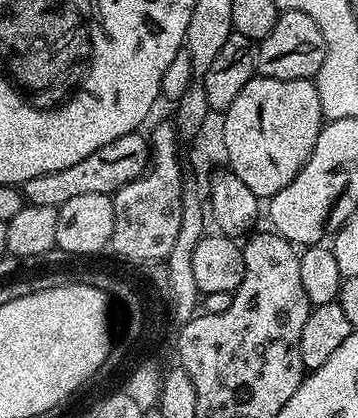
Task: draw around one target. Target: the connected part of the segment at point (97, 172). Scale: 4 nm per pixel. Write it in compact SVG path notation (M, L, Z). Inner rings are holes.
M141 131L129 132L116 138L116 142L108 142L108 146L100 146L100 150L95 150L93 154L88 154L88 158L76 162L76 166L68 166L66 169L56 170L52 174L28 178L20 185L25 203L60 209L64 206L64 202L76 198L76 194L99 192L109 196L119 192L128 182L144 175L150 166L152 144L149 139L146 141L142 135Z

